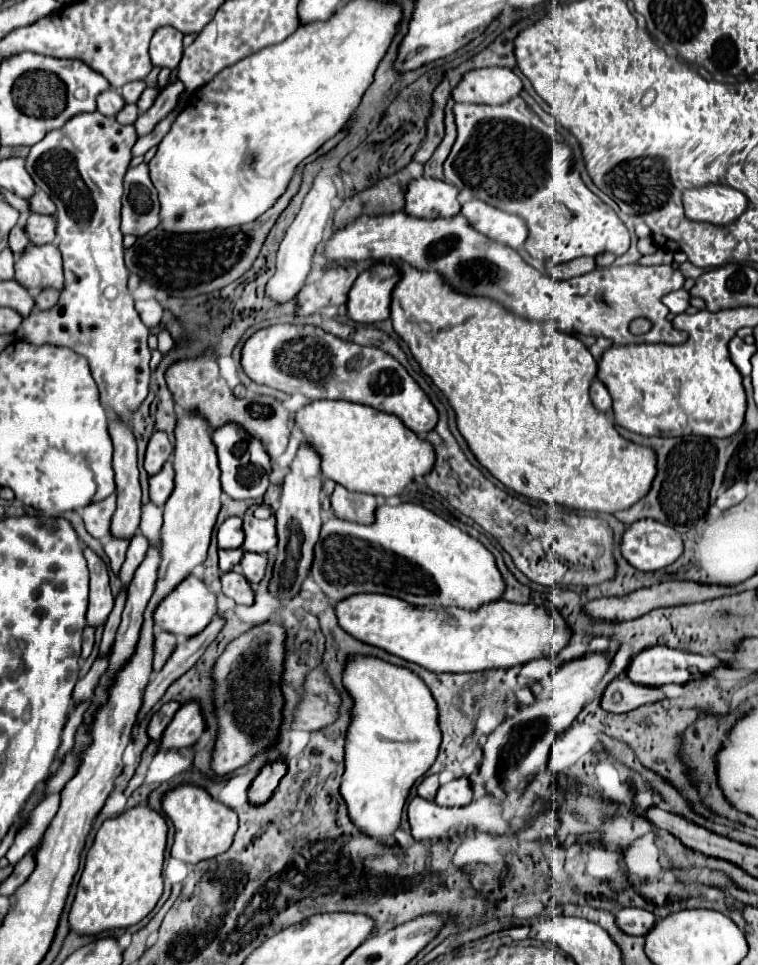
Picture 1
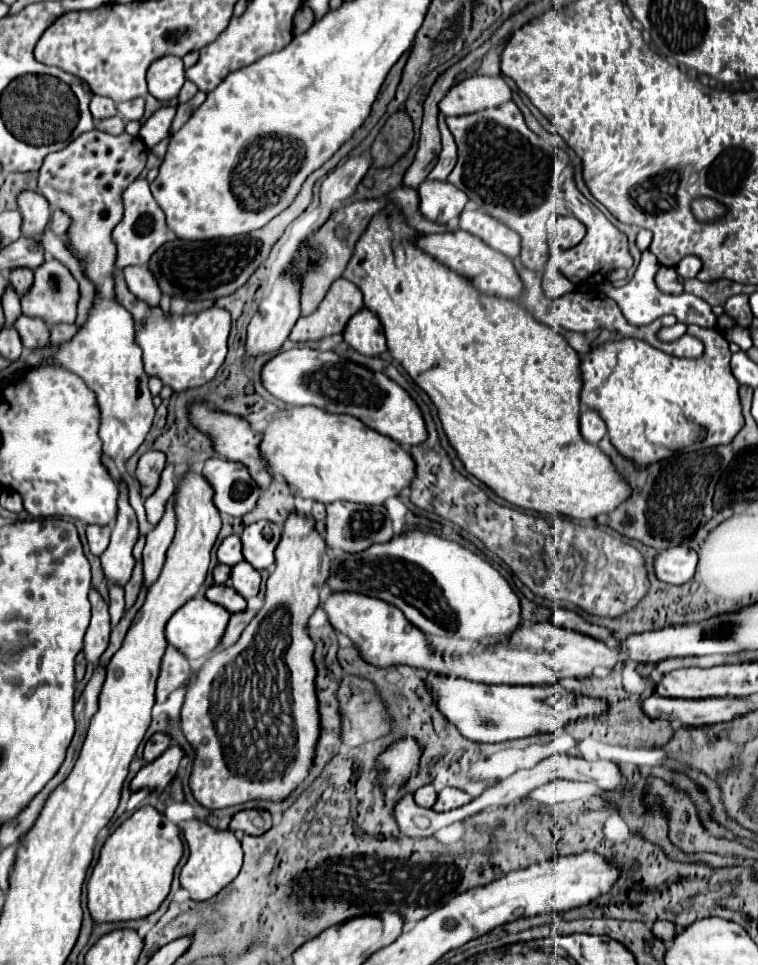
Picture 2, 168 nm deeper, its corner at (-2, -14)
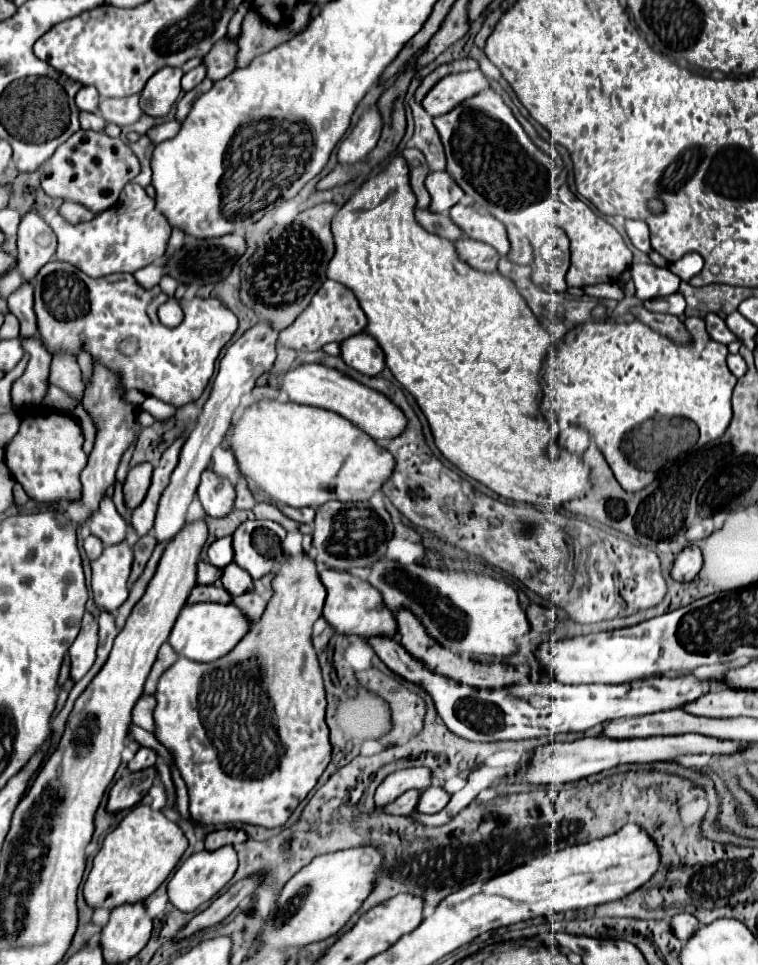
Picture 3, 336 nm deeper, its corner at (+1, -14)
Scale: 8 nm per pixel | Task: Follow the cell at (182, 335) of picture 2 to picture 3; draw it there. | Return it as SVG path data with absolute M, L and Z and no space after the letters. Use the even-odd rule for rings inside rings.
M64 261L46 263L34 283L34 311L38 319L38 335L48 347L48 351L70 351L78 355L78 349L86 347L94 359L100 359L112 371L116 371L124 383L124 389L140 389L146 395L158 397L164 403L180 407L182 403L196 401L204 387L208 385L216 357L222 347L232 339L238 319L236 315L224 307L218 299L180 299L180 307L184 311L184 321L170 329L158 321L158 307L166 303L166 295L160 287L150 291L142 289L132 275L104 275L104 279L92 279L84 275L80 269L72 267Z

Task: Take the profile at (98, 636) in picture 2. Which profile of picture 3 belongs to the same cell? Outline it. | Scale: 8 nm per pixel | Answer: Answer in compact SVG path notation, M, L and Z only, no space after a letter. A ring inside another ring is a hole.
M86 611L84 619L82 619L82 631L68 651L72 657L72 679L76 679L76 681L88 673L88 669L92 667L92 663L96 659L96 647L98 647L96 631L98 631L96 619L92 613Z

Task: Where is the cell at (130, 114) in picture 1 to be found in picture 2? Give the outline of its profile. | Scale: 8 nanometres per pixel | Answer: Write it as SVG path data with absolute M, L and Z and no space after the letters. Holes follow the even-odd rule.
M117 115L115 117L107 117L107 119L101 119L101 121L97 121L97 125L95 125L99 131L105 131L105 133L111 133L111 135L119 135L119 133L123 133L123 129L125 129L125 121L123 119L119 119Z

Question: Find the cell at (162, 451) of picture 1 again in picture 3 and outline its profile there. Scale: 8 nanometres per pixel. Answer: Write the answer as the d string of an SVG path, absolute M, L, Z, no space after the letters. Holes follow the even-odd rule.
M140 463L128 471L128 477L124 483L124 501L128 509L136 509L144 501L152 481L152 469L154 467L150 463Z

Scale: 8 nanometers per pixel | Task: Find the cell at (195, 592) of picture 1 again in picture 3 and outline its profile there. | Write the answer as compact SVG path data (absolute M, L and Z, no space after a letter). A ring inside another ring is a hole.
M194 603L194 605L182 607L182 611L172 627L172 633L168 637L168 643L180 657L206 663L206 661L216 661L216 659L224 657L228 651L232 651L236 647L236 643L246 635L248 627L250 625L248 625L246 617L240 613L240 609L234 603L228 603L228 605Z

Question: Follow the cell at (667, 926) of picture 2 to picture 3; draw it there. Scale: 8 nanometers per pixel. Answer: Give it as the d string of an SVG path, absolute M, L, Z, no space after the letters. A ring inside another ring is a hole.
M680 913L680 915L674 915L674 917L670 919L670 927L672 927L672 933L674 933L682 943L686 943L686 941L692 937L692 933L696 931L698 921L696 921L692 915L688 915L688 913Z

